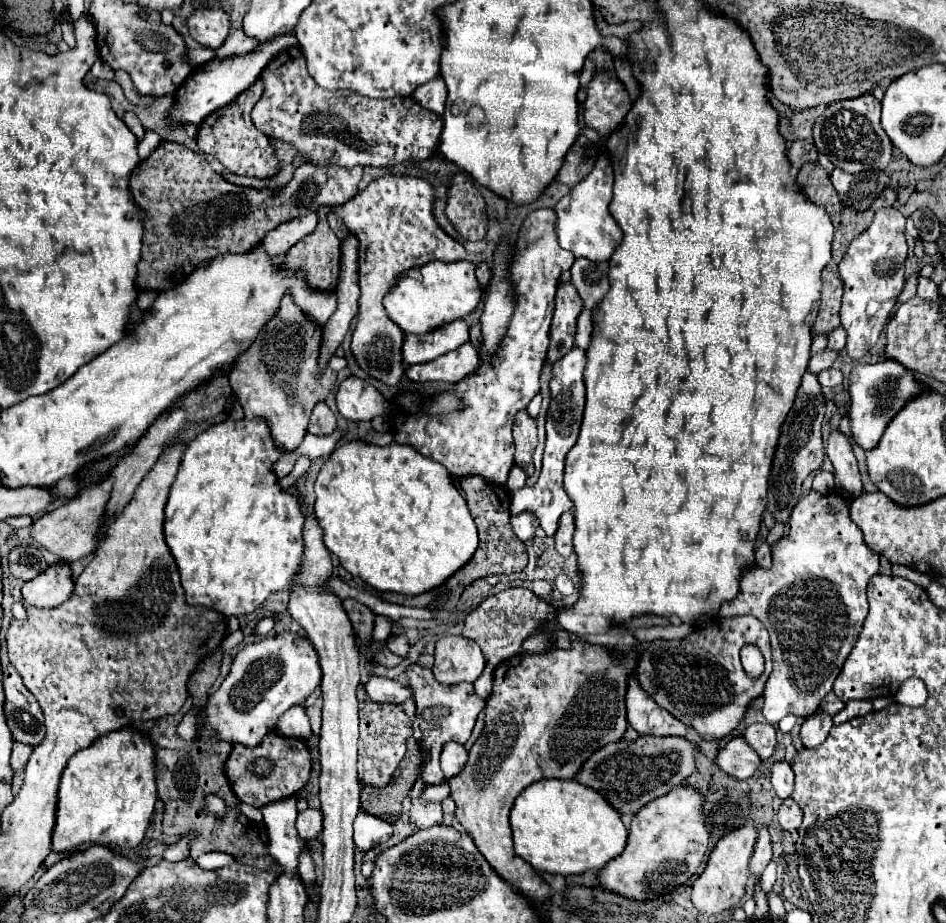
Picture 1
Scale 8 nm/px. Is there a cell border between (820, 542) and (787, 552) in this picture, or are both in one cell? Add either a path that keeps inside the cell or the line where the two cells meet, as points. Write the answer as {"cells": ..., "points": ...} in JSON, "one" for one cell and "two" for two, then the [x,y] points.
{"cells":"one","points":[[803,551]]}

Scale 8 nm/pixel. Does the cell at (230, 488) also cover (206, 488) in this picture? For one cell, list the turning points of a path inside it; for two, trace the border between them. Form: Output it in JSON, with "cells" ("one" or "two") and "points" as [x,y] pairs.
{"cells":"one","points":[[218,489]]}

